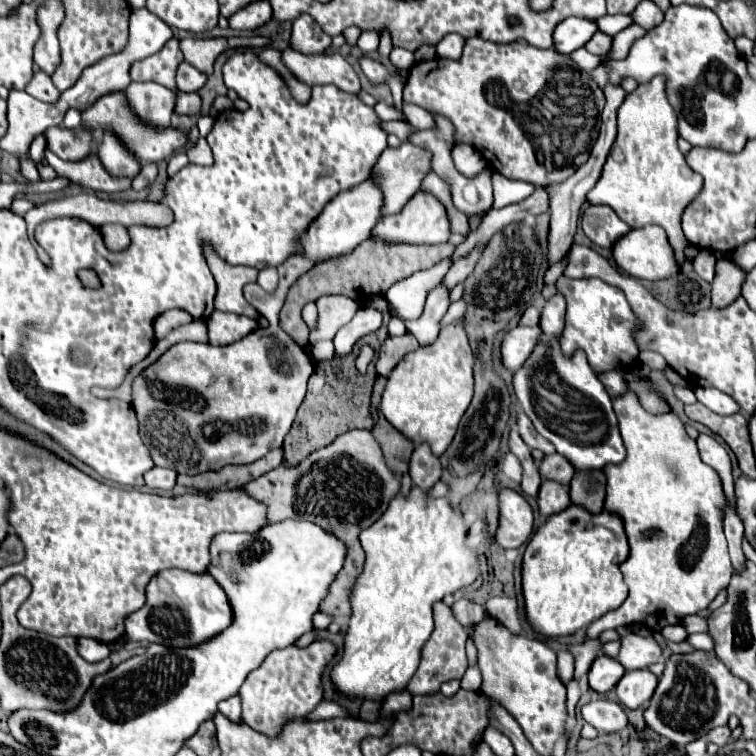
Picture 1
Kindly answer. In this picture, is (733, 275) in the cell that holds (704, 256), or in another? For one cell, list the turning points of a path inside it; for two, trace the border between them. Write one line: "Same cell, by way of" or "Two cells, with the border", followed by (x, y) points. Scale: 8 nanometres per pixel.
Two cells, with the border (711, 282), (714, 280), (715, 277), (715, 266), (718, 257)

